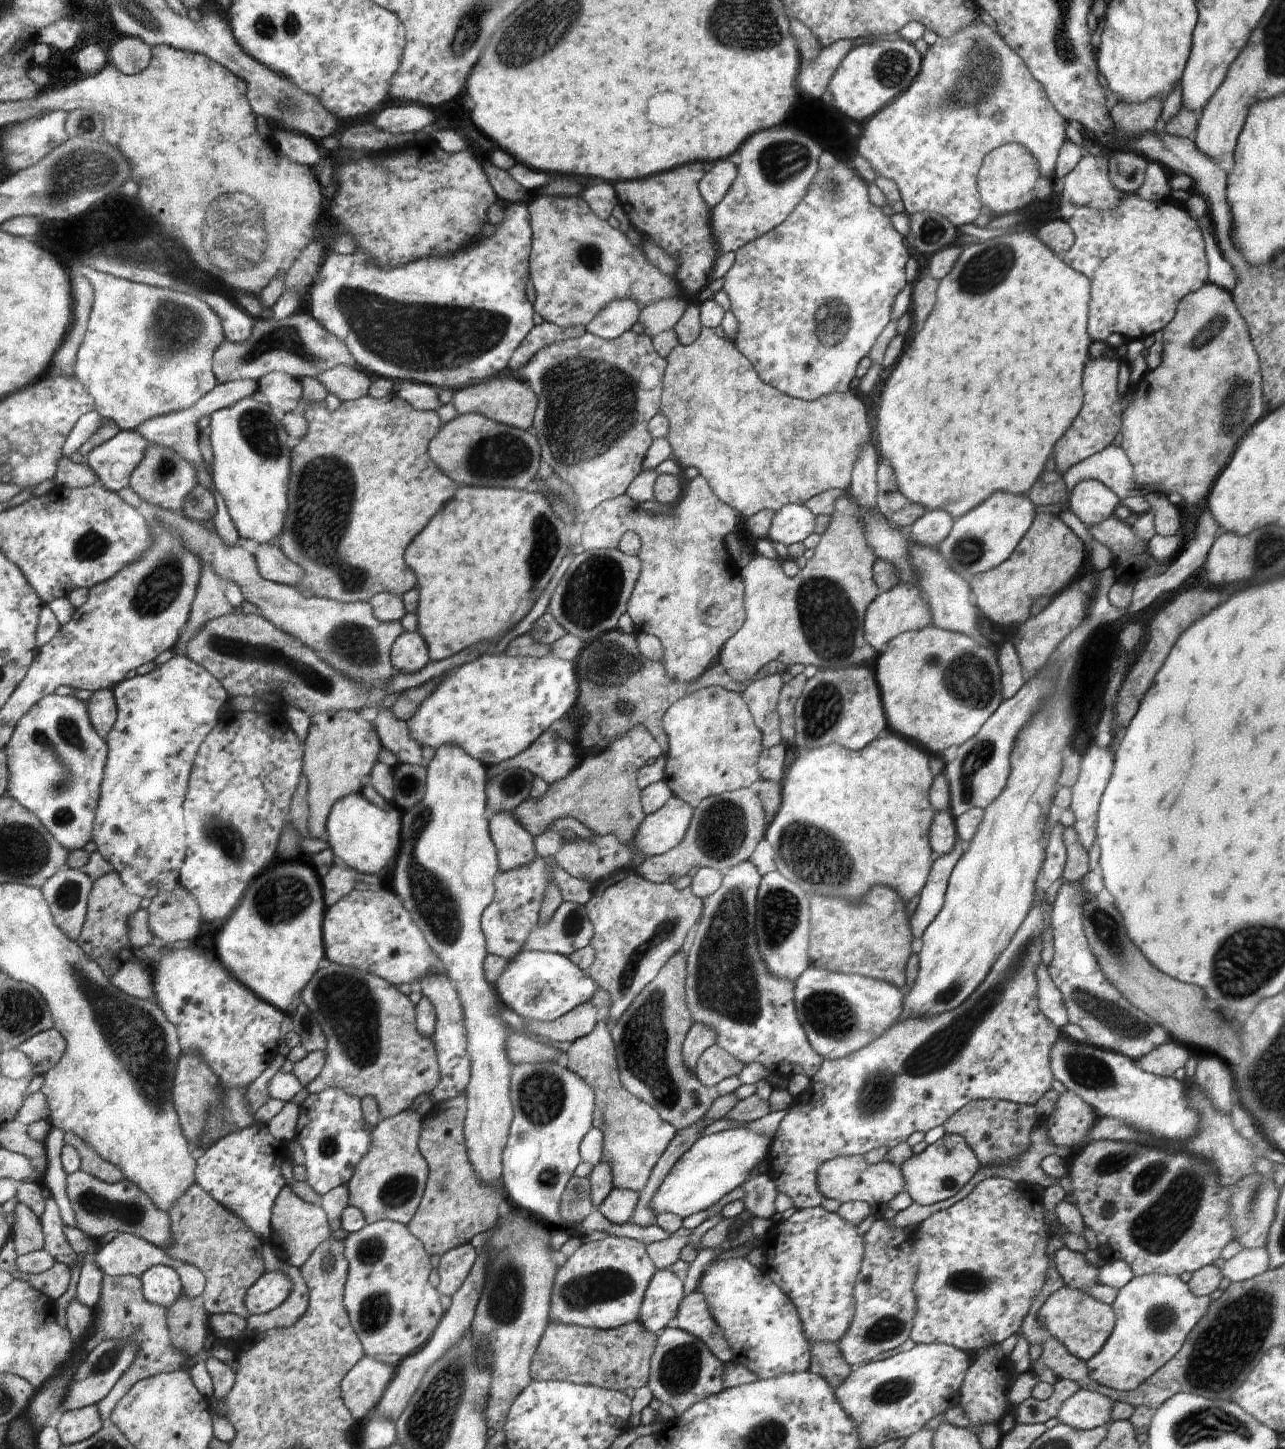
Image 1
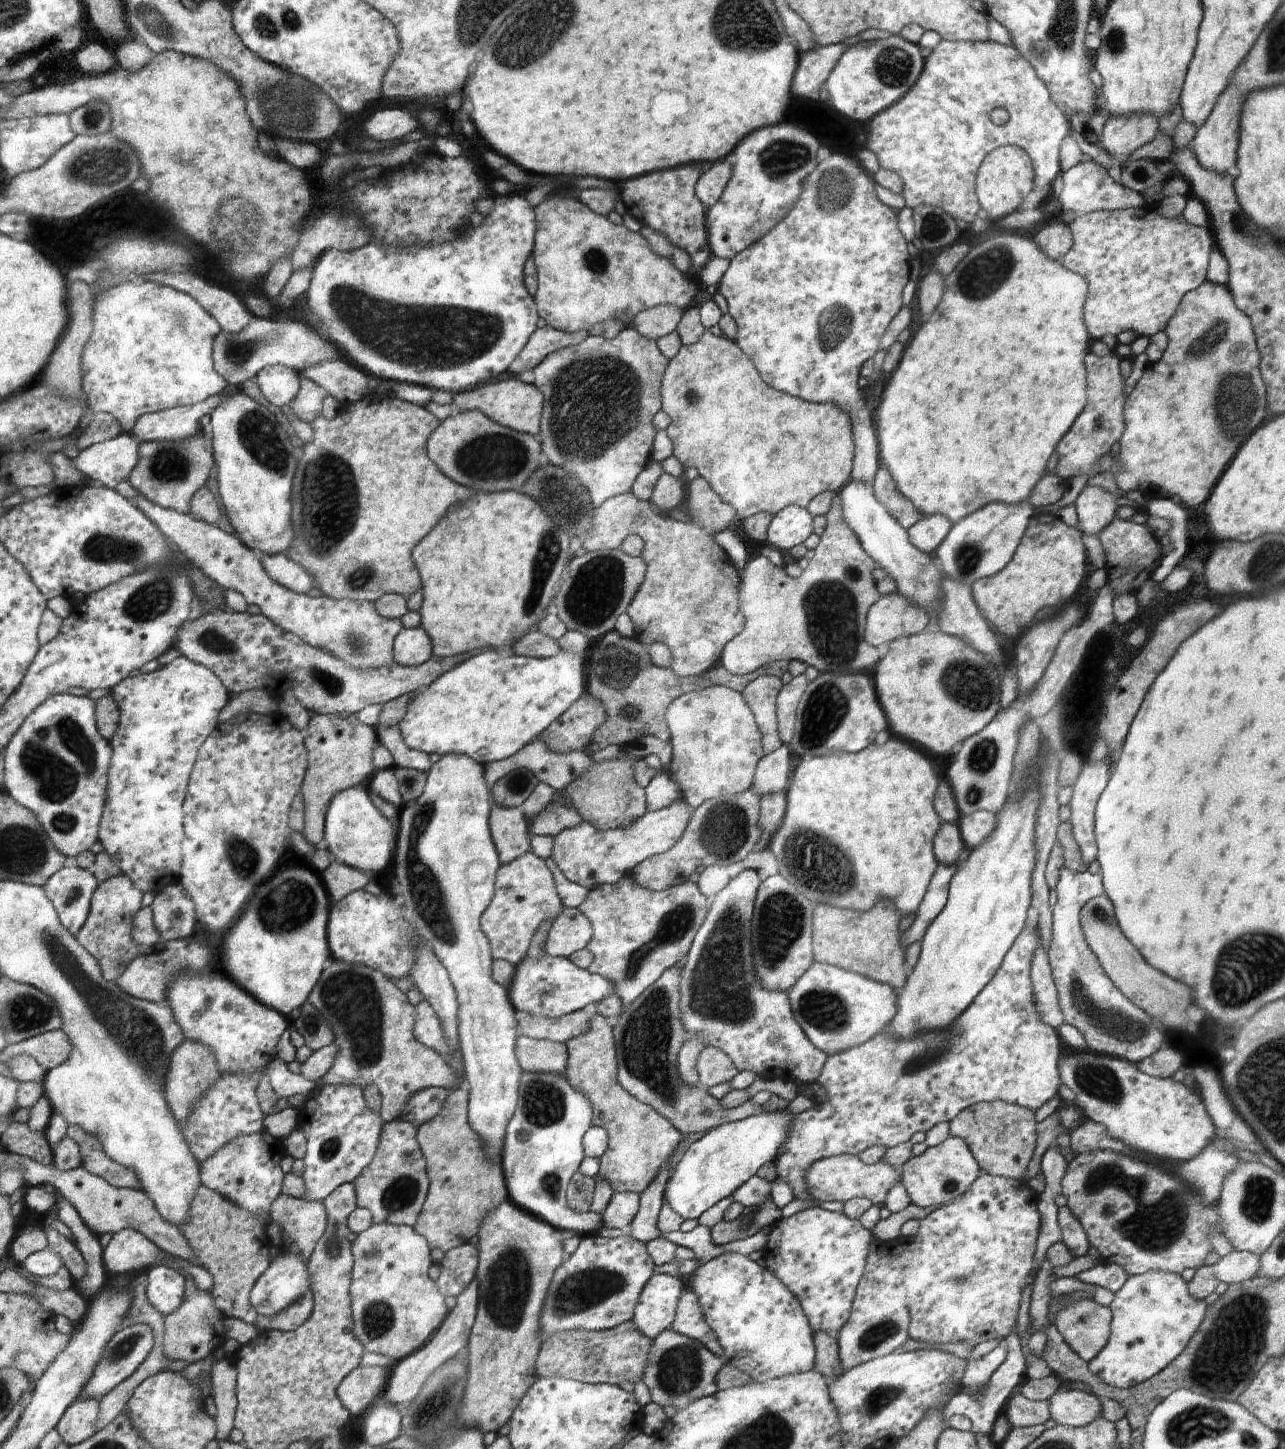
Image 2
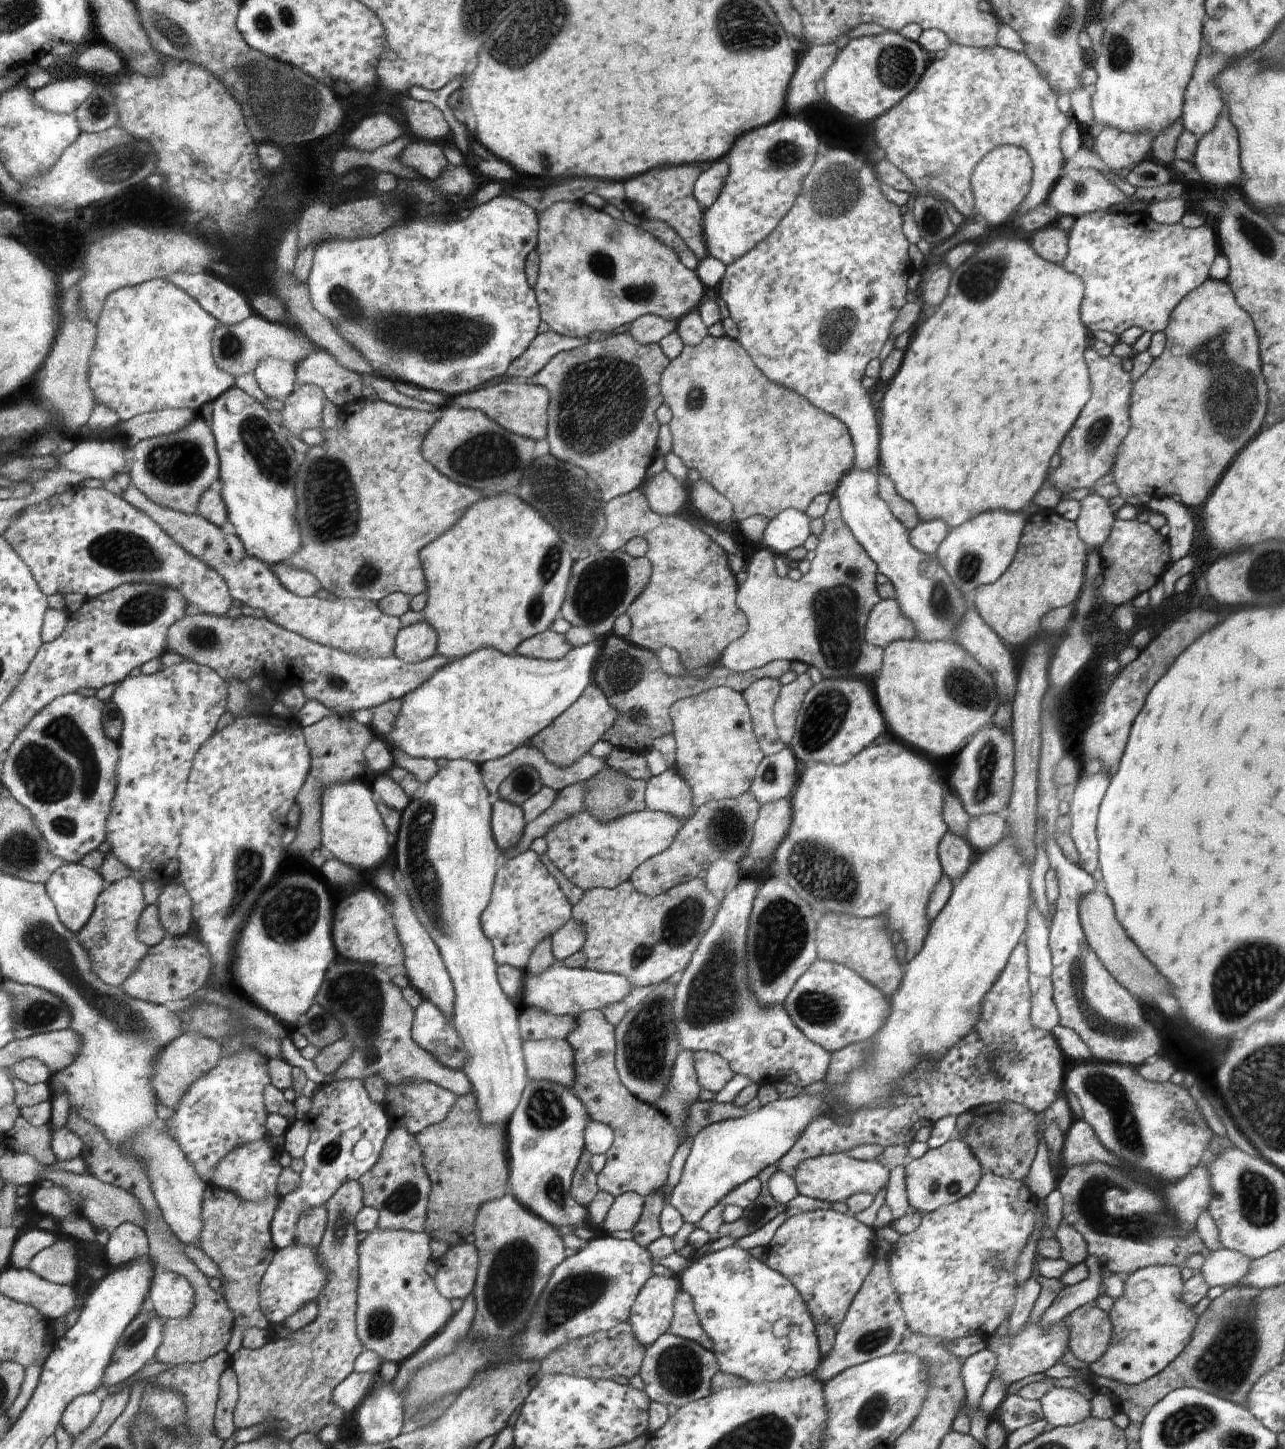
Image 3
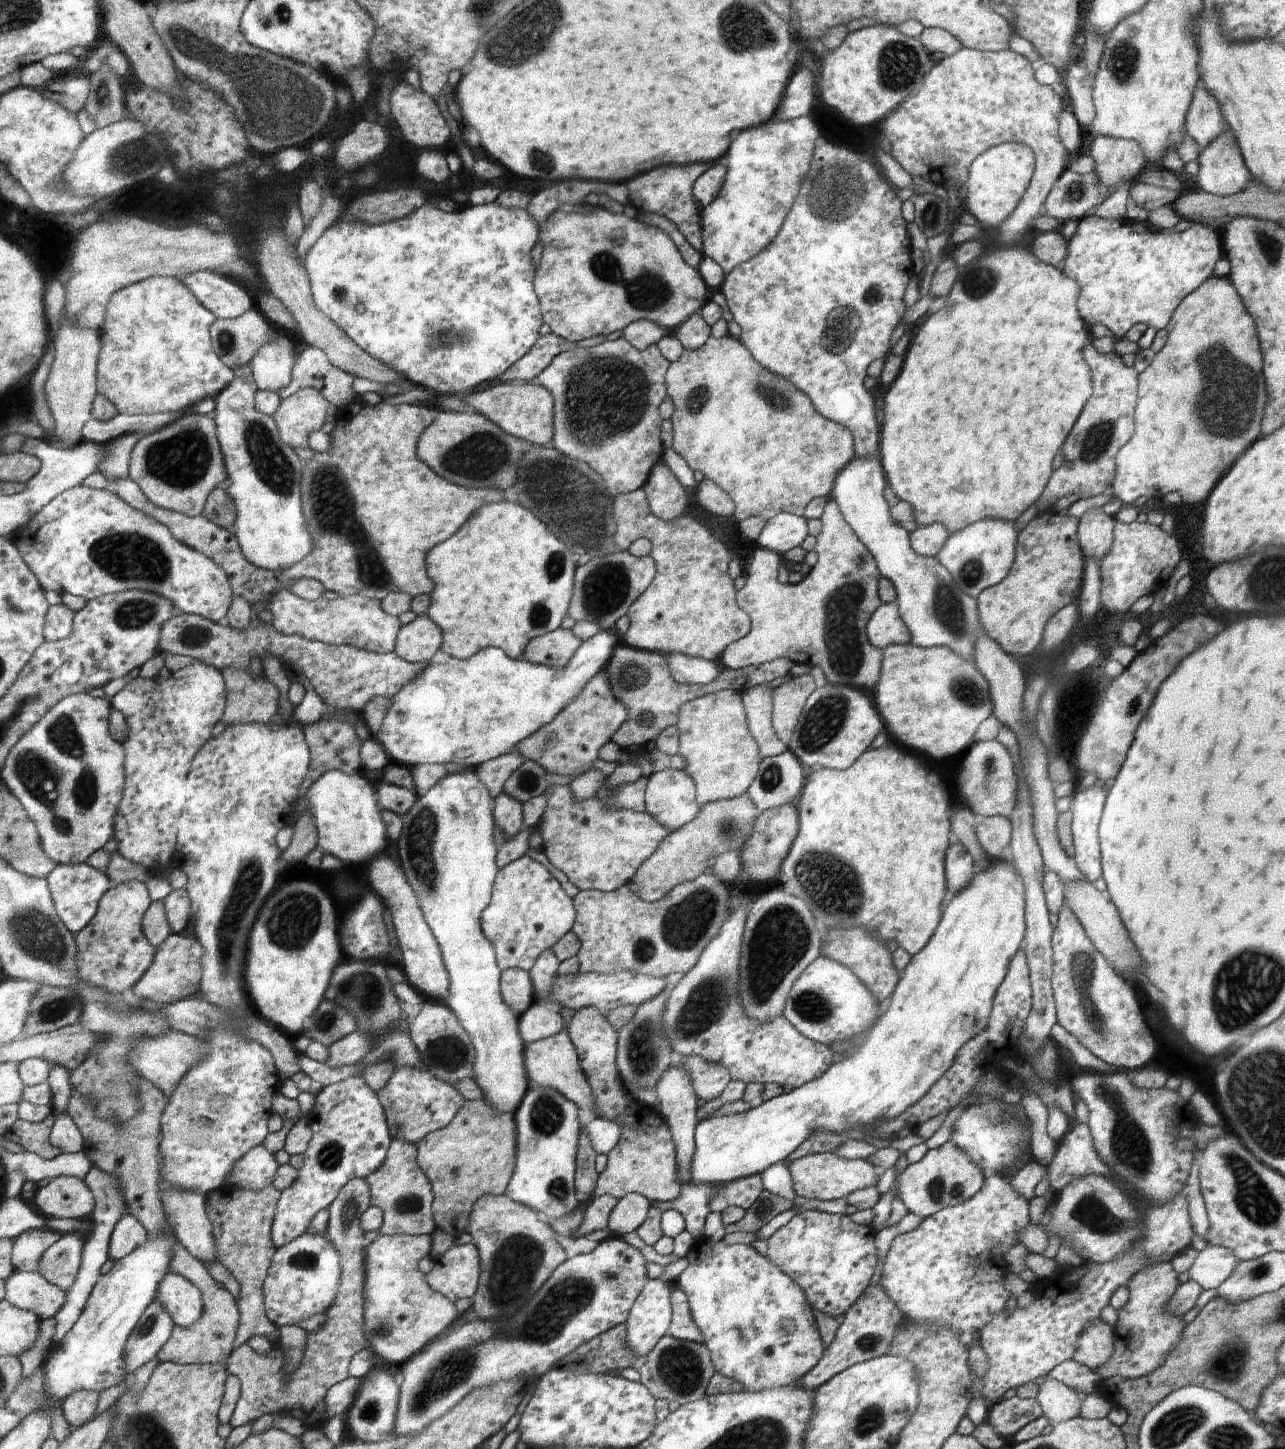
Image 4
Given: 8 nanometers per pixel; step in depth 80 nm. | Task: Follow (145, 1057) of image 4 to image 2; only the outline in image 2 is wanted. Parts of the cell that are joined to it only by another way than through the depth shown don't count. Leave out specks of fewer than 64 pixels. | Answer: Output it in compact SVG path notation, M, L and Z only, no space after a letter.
M182 1041L171 1057L167 1073L166 1100L178 1124L183 1125L191 1116L193 1109L213 1090L221 1076L217 1059L208 1046L196 1041Z

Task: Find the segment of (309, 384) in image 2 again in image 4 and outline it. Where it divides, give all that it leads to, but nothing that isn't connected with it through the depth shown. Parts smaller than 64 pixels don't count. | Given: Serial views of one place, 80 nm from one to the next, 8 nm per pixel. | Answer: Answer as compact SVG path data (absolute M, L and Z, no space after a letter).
M310 387L281 399L273 417L277 420L282 440L294 448L308 447L307 436L321 430L329 405L319 390Z

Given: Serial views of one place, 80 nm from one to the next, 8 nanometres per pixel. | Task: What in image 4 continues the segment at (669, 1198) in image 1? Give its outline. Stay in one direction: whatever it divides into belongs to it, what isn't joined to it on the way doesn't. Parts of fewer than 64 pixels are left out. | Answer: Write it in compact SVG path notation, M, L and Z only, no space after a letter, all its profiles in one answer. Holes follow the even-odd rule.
M992 858L989 859L990 864L985 869L977 871L972 877L972 880L962 890L959 890L954 895L951 902L944 908L936 930L933 932L930 940L926 943L926 946L911 957L908 966L906 966L899 977L894 992L884 1003L882 1014L869 1028L869 1032L867 1032L865 1040L860 1048L851 1057L848 1057L847 1059L842 1058L840 1061L836 1060L824 1074L821 1074L821 1076L814 1081L810 1081L801 1087L793 1088L788 1094L782 1093L777 1097L763 1102L755 1108L751 1108L747 1112L702 1119L695 1126L695 1138L698 1144L696 1146L696 1156L694 1156L691 1164L692 1177L689 1178L687 1183L682 1184L681 1194L677 1199L670 1202L652 1201L651 1205L654 1205L655 1202L655 1205L658 1206L662 1212L673 1209L680 1212L680 1214L683 1214L683 1217L685 1218L685 1229L696 1239L698 1236L704 1234L703 1229L706 1216L708 1216L708 1213L712 1210L710 1206L711 1201L715 1198L717 1191L723 1185L726 1185L731 1181L738 1181L744 1177L760 1175L766 1169L769 1169L770 1166L776 1165L777 1162L784 1162L786 1157L790 1156L808 1137L817 1133L818 1129L828 1129L834 1132L840 1132L845 1131L844 1129L846 1128L854 1128L856 1130L857 1126L870 1126L873 1130L878 1121L894 1118L901 1112L904 1112L911 1104L921 1100L928 1090L930 1090L930 1087L944 1074L944 1071L948 1070L958 1049L961 1046L964 1046L976 1032L980 1032L980 1030L986 1026L989 1014L991 1013L996 989L1002 984L1002 979L1006 976L1009 962L1014 954L1016 954L1016 951L1021 948L1021 942L1025 935L1025 886L1021 876L1014 868L1012 861L1004 858L994 860L992 860ZM966 1016L972 1016L972 1018L974 1018L974 1026L970 1026L970 1030L964 1030L964 1028L962 1028Z

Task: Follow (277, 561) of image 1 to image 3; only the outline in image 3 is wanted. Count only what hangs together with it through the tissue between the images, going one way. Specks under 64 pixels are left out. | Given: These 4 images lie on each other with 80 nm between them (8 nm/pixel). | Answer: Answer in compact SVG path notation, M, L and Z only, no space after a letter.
M286 560L271 568L284 586L301 597L313 597L321 589L321 582L313 574L293 567Z

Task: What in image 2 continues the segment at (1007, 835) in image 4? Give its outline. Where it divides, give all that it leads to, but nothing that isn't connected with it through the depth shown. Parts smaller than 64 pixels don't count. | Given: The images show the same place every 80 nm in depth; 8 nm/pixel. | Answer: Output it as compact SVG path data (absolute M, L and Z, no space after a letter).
M975 810L972 814L961 816L957 824L966 850L971 850L989 837L995 825L995 814Z

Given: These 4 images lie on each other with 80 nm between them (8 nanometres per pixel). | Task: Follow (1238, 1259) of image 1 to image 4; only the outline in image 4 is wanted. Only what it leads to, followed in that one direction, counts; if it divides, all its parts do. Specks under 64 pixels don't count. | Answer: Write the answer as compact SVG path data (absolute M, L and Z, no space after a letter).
M1210 1245L1202 1249L1188 1269L1189 1278L1203 1289L1217 1289L1238 1266L1240 1260L1227 1248Z

